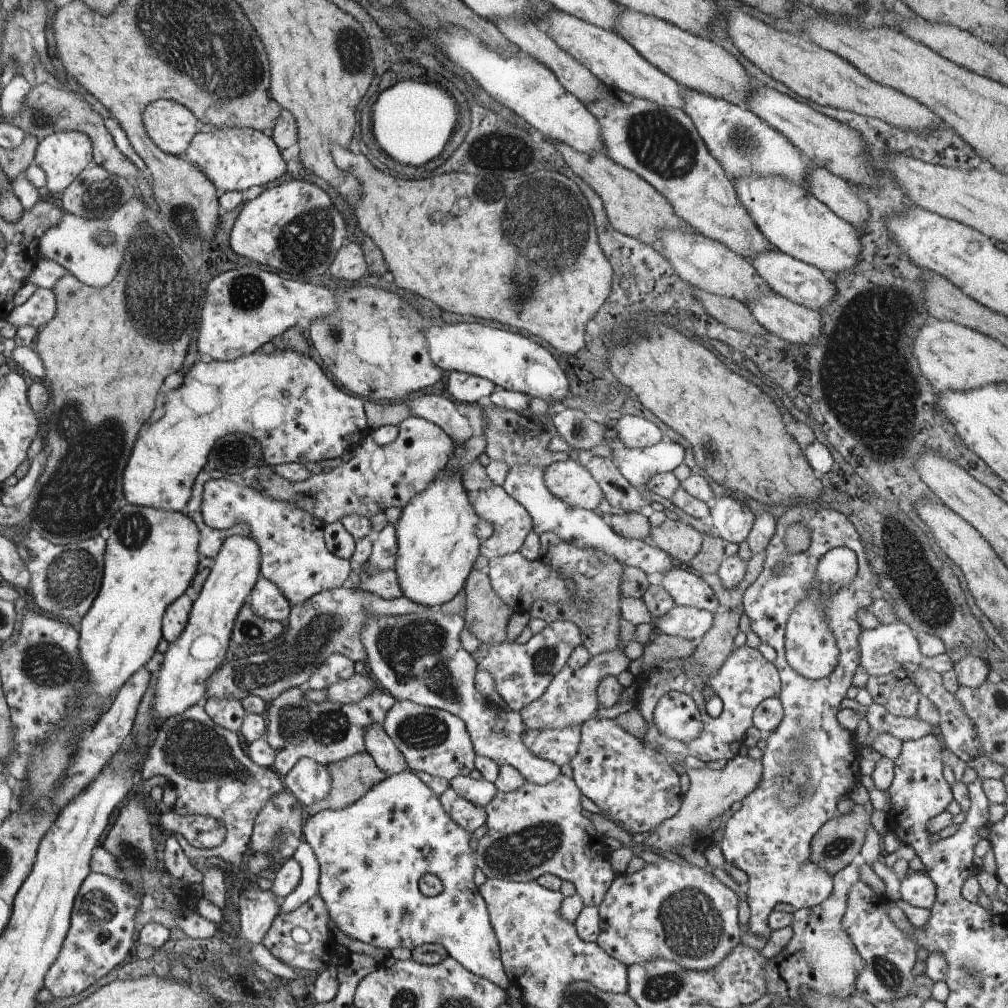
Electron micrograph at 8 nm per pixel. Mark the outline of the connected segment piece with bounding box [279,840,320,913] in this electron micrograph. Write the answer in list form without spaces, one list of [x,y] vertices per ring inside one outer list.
[[[304,840],[293,857],[301,863],[301,884],[282,900],[280,913],[294,912],[319,892],[319,862],[309,843]]]

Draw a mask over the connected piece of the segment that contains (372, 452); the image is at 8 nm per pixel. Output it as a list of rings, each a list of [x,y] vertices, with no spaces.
[[[408,417],[399,424],[398,436],[392,444],[378,446],[371,435],[367,435],[352,451],[351,460],[344,461],[329,473],[311,475],[302,482],[290,482],[274,470],[275,466],[264,461],[258,466],[253,487],[270,498],[301,507],[322,522],[334,523],[352,514],[371,518],[390,506],[404,508],[408,505],[441,475],[455,448],[453,439],[436,424],[425,418]]]

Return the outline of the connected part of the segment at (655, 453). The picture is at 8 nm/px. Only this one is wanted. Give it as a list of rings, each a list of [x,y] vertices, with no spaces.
[[[613,426],[611,430],[612,434],[611,437],[609,437],[609,443],[615,440],[618,444],[613,449],[614,458],[618,460],[619,464],[617,467],[622,473],[622,476],[630,481],[630,484],[642,494],[642,497],[649,500],[648,494],[650,494],[650,490],[646,488],[646,484],[654,474],[666,473],[678,468],[684,460],[684,447],[676,441],[671,440],[669,437],[664,437],[658,444],[643,449],[628,448],[627,446],[624,446],[622,441],[613,433]]]

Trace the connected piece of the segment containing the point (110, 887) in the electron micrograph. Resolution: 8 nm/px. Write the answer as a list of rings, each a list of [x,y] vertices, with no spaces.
[[[102,873],[89,874],[86,877],[74,905],[69,934],[61,946],[60,956],[54,961],[45,978],[45,987],[50,990],[52,996],[66,998],[79,994],[88,986],[98,982],[102,976],[106,976],[112,968],[117,968],[124,963],[124,960],[128,960],[134,940],[134,914],[138,914],[138,906],[140,906],[140,898],[128,892],[121,879],[110,878],[109,875]]]

